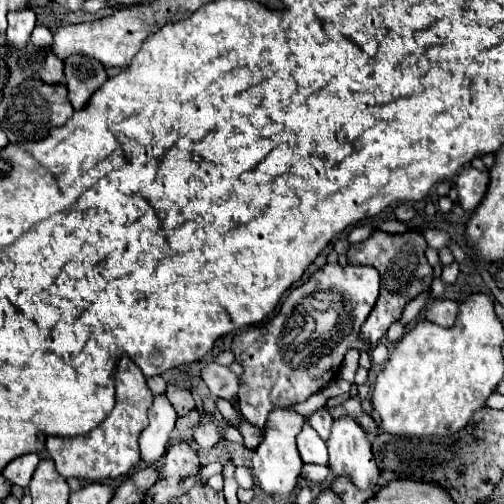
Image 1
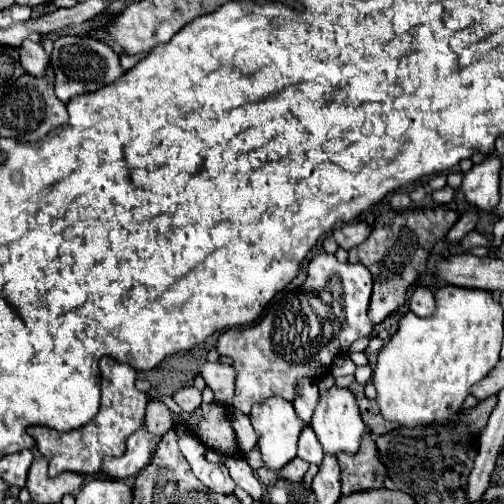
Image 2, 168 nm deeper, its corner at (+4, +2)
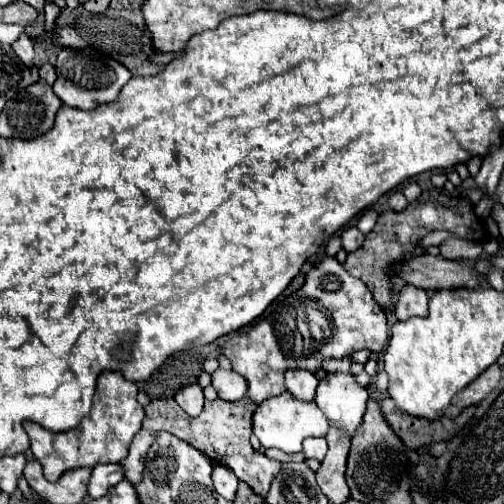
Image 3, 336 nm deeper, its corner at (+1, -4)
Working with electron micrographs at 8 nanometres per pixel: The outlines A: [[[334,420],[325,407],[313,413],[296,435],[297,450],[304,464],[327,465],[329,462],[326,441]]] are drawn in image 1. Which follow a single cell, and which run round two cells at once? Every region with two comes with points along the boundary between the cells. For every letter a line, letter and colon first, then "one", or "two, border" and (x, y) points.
A: two, border (307, 421), (315, 431), (325, 441)

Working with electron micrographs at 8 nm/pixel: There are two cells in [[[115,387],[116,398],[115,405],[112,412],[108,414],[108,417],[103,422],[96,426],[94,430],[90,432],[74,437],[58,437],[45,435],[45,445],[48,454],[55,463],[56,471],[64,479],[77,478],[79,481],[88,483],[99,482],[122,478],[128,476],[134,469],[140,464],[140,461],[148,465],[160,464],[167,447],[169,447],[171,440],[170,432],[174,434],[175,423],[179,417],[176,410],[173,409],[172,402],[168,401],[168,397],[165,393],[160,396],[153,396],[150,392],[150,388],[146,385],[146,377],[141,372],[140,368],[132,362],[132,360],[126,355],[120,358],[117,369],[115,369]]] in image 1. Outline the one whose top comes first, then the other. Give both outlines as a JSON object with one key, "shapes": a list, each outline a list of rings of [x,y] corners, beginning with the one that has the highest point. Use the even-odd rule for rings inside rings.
{"shapes":[[[[126,355],[120,358],[115,369],[116,398],[112,412],[90,432],[74,437],[45,435],[48,454],[55,463],[56,471],[64,479],[77,478],[88,483],[128,476],[140,464],[139,438],[149,424],[148,410],[153,395],[146,385],[146,377],[140,368]]],[[[165,393],[153,396],[153,402],[148,410],[149,424],[139,438],[141,460],[148,465],[160,464],[171,440],[170,432],[174,434],[175,423],[179,417],[168,401]]]]}

